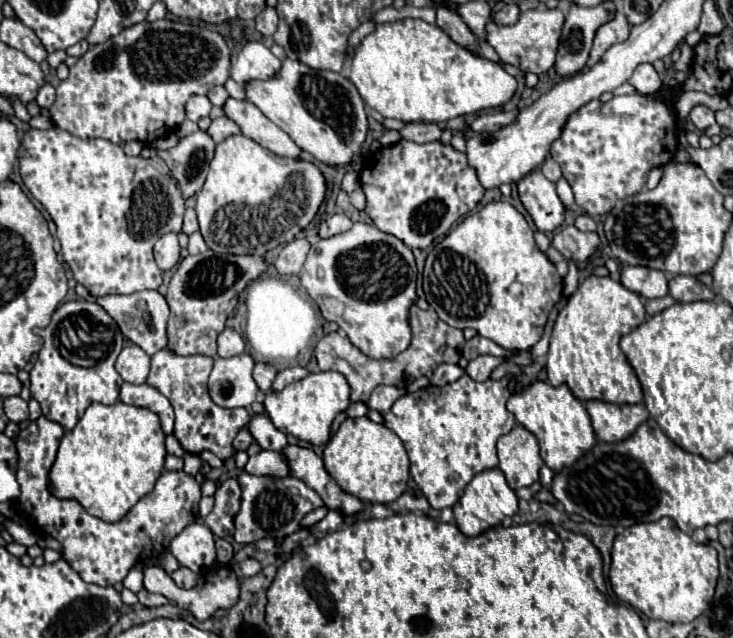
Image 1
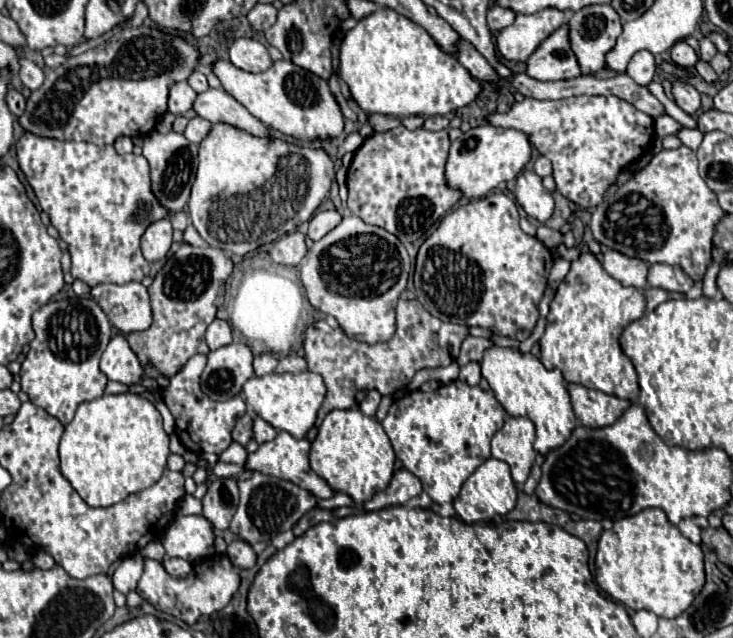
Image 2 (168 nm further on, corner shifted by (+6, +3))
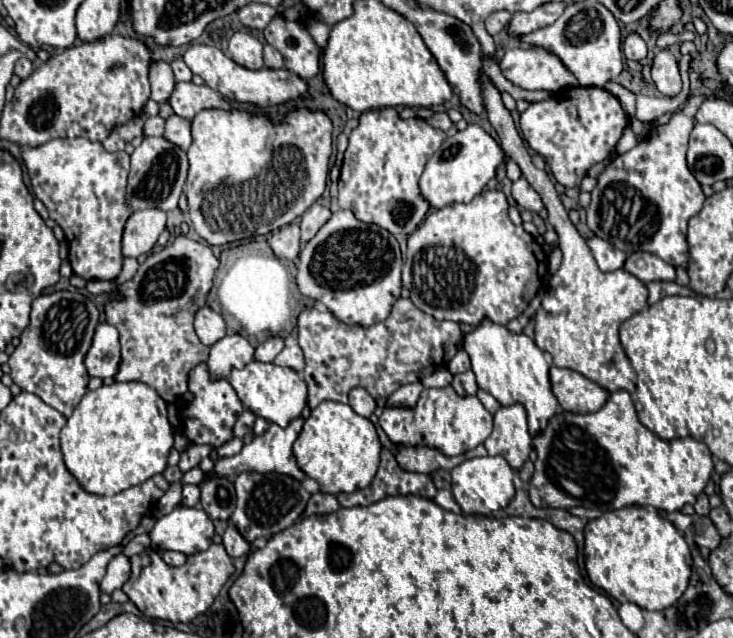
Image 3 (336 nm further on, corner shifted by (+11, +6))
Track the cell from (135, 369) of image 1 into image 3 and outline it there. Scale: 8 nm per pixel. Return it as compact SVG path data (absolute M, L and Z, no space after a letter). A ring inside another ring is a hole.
M106 322L96 326L92 346L84 356L84 364L90 376L110 378L116 374L120 364L120 344L118 344L118 330Z

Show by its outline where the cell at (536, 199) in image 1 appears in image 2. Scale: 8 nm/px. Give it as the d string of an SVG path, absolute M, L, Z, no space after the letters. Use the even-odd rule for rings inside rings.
M525 169L517 177L515 199L525 209L525 213L537 223L545 223L553 215L555 201L551 193L543 187L541 177L531 169Z

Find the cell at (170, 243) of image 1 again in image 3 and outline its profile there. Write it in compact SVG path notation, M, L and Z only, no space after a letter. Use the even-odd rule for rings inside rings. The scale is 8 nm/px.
M158 208L138 210L130 214L122 234L122 254L134 258L138 258L140 254L148 254L164 228L166 228L166 212Z

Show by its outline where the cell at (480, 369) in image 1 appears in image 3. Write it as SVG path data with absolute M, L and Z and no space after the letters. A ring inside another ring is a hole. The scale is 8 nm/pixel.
M468 370L468 372L456 374L454 380L452 380L452 388L454 388L456 394L460 394L460 396L476 396L476 392L478 392L478 384L476 384L474 372Z

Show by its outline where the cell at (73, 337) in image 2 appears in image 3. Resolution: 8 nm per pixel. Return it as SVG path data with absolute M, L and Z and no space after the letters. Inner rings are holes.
M58 290L38 296L32 302L30 324L20 334L20 344L8 360L14 384L18 384L24 392L40 396L48 406L68 418L86 394L90 376L84 366L84 356L92 344L98 316L100 314L94 302L80 292Z

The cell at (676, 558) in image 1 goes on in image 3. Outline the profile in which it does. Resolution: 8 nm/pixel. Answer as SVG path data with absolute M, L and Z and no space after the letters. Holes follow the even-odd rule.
M626 506L604 512L584 528L586 572L590 582L610 598L634 602L644 610L664 610L686 590L692 556L684 536L660 512L648 506Z

